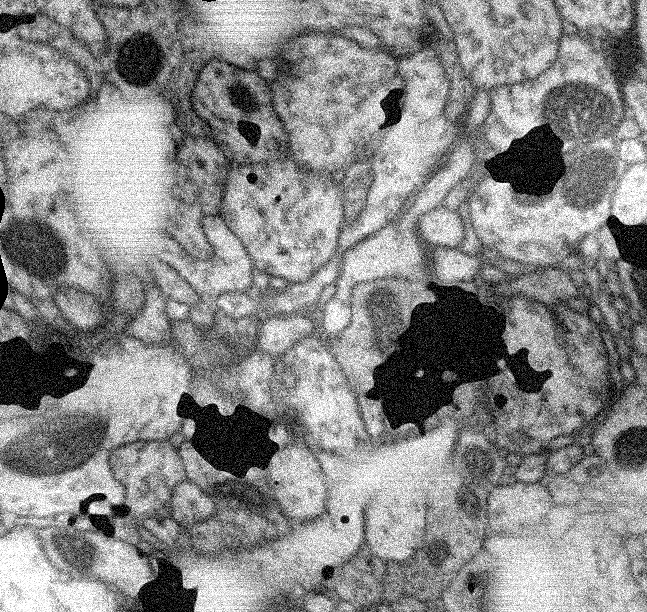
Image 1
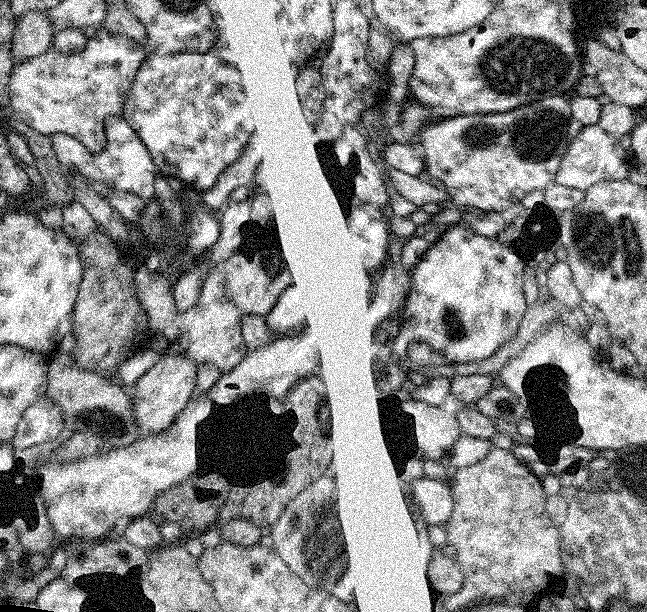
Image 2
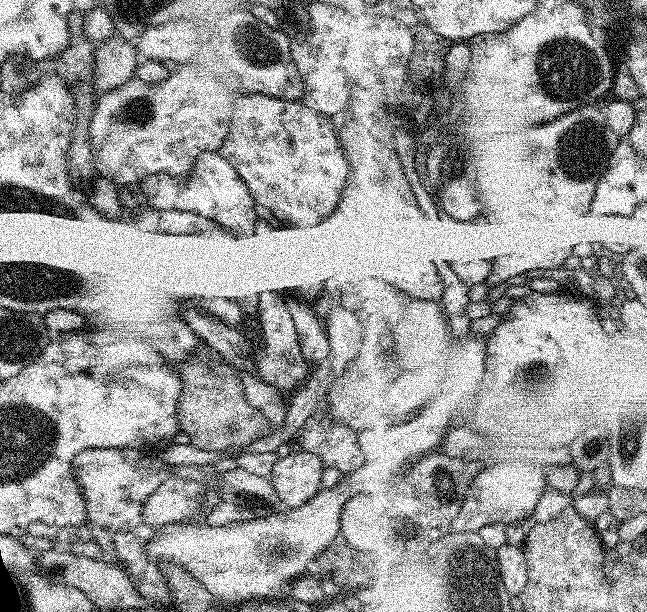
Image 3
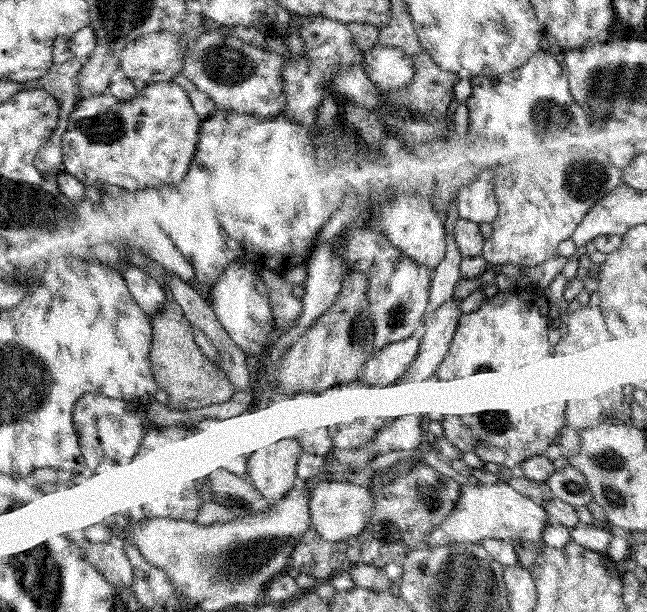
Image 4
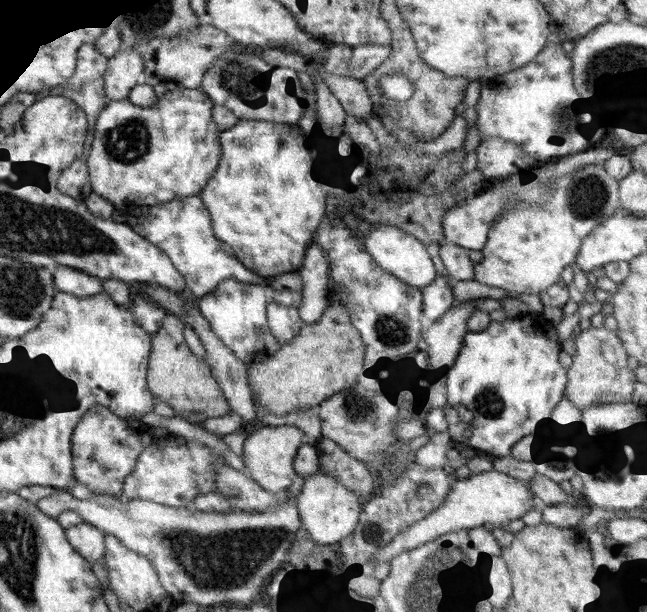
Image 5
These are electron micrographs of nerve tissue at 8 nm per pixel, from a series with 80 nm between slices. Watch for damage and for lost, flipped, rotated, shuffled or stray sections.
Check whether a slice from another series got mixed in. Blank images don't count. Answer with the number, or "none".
none

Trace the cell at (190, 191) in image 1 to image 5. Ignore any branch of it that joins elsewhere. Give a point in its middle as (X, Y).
(154, 156)

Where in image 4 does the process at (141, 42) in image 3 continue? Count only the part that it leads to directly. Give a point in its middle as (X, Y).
(157, 58)

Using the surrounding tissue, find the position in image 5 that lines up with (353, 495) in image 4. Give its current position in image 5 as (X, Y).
(342, 492)

